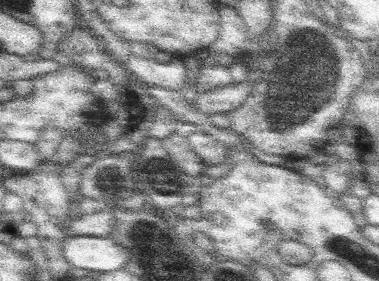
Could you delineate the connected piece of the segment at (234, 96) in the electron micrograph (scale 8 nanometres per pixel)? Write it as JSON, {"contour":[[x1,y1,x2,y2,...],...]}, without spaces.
{"contour":[[247,78,241,83,234,82,219,89,198,93,195,106,209,116,215,113,231,113,248,100,247,96,253,91,254,84,255,82]]}

